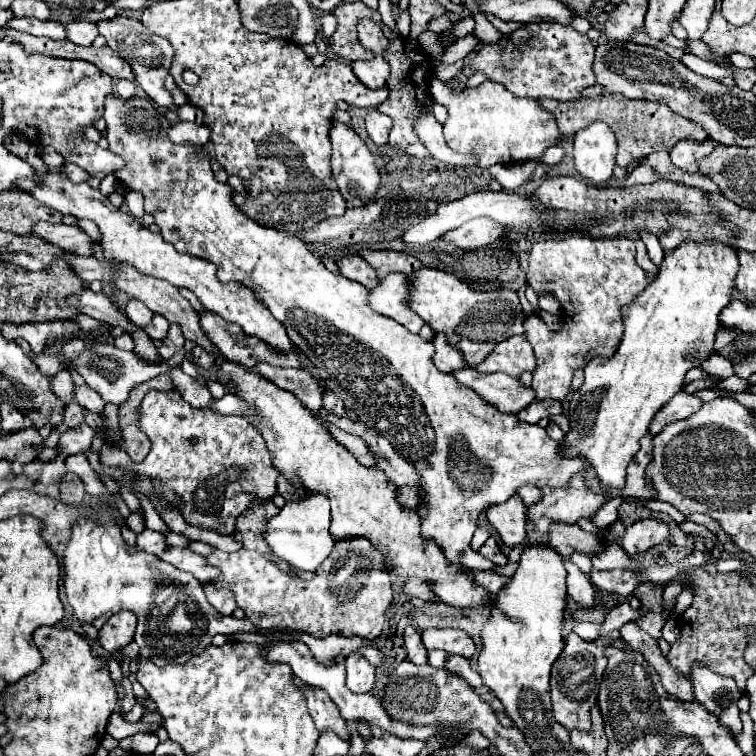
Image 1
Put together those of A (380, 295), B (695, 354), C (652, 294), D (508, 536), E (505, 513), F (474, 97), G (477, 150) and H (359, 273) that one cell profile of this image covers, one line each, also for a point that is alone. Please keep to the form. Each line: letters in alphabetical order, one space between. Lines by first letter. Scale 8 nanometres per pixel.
A
B C
D E
F G
H

